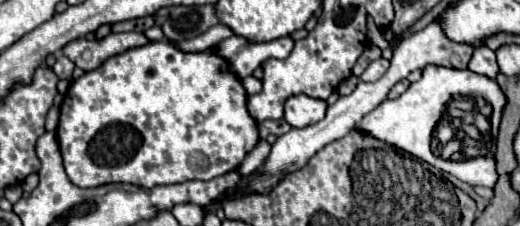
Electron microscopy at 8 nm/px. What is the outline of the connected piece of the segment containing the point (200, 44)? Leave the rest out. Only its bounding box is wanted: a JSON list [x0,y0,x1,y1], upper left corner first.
[174,24,232,52]

